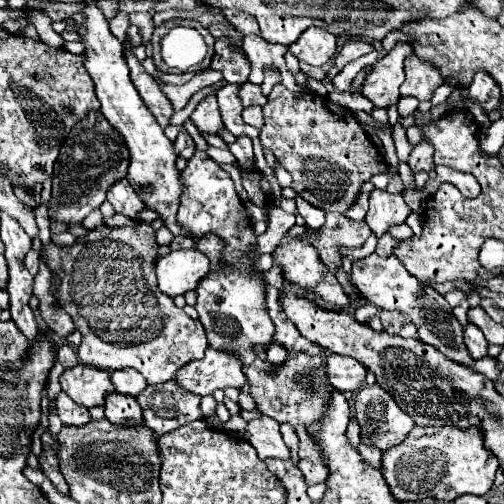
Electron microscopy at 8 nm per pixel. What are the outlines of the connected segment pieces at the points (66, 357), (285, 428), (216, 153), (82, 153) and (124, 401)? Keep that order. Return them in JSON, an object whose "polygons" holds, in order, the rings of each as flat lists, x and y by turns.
{"polygons":[[[60,345,60,349,58,349,58,361,60,361,66,369,76,367,76,365,78,365,76,351,74,351,70,345]],[[280,425,280,433,284,437,284,443,288,445,288,449,291,451,291,459,295,465,298,464,298,435,296,435,296,429,292,425]],[[209,147,206,153,219,165,222,163,235,164,237,162,236,158,232,155,232,153,230,153,228,149]],[[90,111,82,121,78,121,78,125,74,125,74,129,70,131,70,135,66,137,66,141,60,147,60,155,58,161,54,163,54,181,52,181,52,207,62,207,62,209,54,209,50,213,50,217,62,217,62,221,54,221,52,219,52,233,62,233,66,231,68,223,80,223,88,213,92,213,94,209,98,209,104,201,106,201,106,191,110,185,114,185,118,179,126,177,126,169,130,163,130,153,126,149,124,139,120,137,120,133,106,121,106,117,102,117,100,111]],[[110,393,106,397,106,419,114,425,142,425,142,409,130,395]]]}

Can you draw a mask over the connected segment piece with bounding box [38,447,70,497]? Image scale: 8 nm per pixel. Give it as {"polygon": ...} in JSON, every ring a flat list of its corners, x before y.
{"polygon":[[44,447,42,449,42,455,38,457,40,461,40,469,42,473,52,481,52,485,66,497,70,497,70,491,68,491,68,483,64,481,62,473,60,473,60,467,58,467,58,459,56,459,56,449,54,447]]}

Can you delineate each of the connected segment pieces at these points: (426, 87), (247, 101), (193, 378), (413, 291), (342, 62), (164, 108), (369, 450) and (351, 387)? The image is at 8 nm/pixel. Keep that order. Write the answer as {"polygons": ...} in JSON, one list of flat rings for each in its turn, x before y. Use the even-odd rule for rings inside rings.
{"polygons":[[[410,55,404,61,406,81,400,87,402,97,416,97,418,101,430,101,436,87,444,83,438,69,426,61,420,61,418,55]],[[246,83,240,87,238,91,238,97,242,101,242,107,250,107,250,105,264,105,266,103,266,97,262,95,260,91,260,85,254,85,254,83]],[[208,347,208,353,200,361,186,363,176,379,178,383,194,395,212,395,216,389,242,387,246,383,244,373,240,371,242,361,236,355,230,355,224,349]],[[376,253,368,255,364,259,354,261,350,275,352,275,352,283,360,291,360,295,364,299,368,299,372,305,376,305,378,309,410,313,410,317,414,317,414,325,418,325,418,333,420,333,422,341,430,343,432,347,436,347,440,353,444,353,452,361,458,361,462,365,472,367,478,373,484,373,492,381,500,375,500,371,496,369,496,359,492,359,492,357,486,357,486,361,470,361,470,357,468,357,470,353,466,353,466,345,462,339,464,331,462,331,460,323,454,319,452,309,450,309,448,301,444,299,444,295,436,293,432,287,422,285,416,277,410,277,410,273,406,273,406,269,402,269,402,263,396,257,384,259,384,257,378,257]],[[350,41,350,43,346,43,344,47,342,47,342,51,336,55,336,67,346,67,352,59,358,59,358,57,362,57,362,55,366,55,366,53,370,53,374,47,370,45,370,43,366,43,366,41]],[[126,37,126,47,124,47,124,53,126,53,126,61,128,61,128,67,130,67,130,77,132,77,132,83,136,87,136,91,140,93,144,105,150,109,150,113,156,117,156,121,166,127,174,109,172,109,172,103,168,101,168,97,162,93,160,85,144,71,142,63,134,57,132,53,132,45]],[[360,441,358,451,360,451,360,455,362,455,364,461,368,461,370,465,374,465,376,469,382,469,382,463,380,463,380,459,382,459,382,457,380,457,382,451,378,451,378,447,374,447,374,445,366,445,366,443]],[[330,355,326,361,328,379,338,391,358,391,364,385,366,369,352,357,334,357]]]}

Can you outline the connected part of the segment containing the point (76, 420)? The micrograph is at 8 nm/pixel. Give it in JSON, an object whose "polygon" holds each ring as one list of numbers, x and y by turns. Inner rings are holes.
{"polygon":[[58,393,56,407,64,425,86,425,92,419,90,413,80,405,74,405,74,401,66,393]]}

